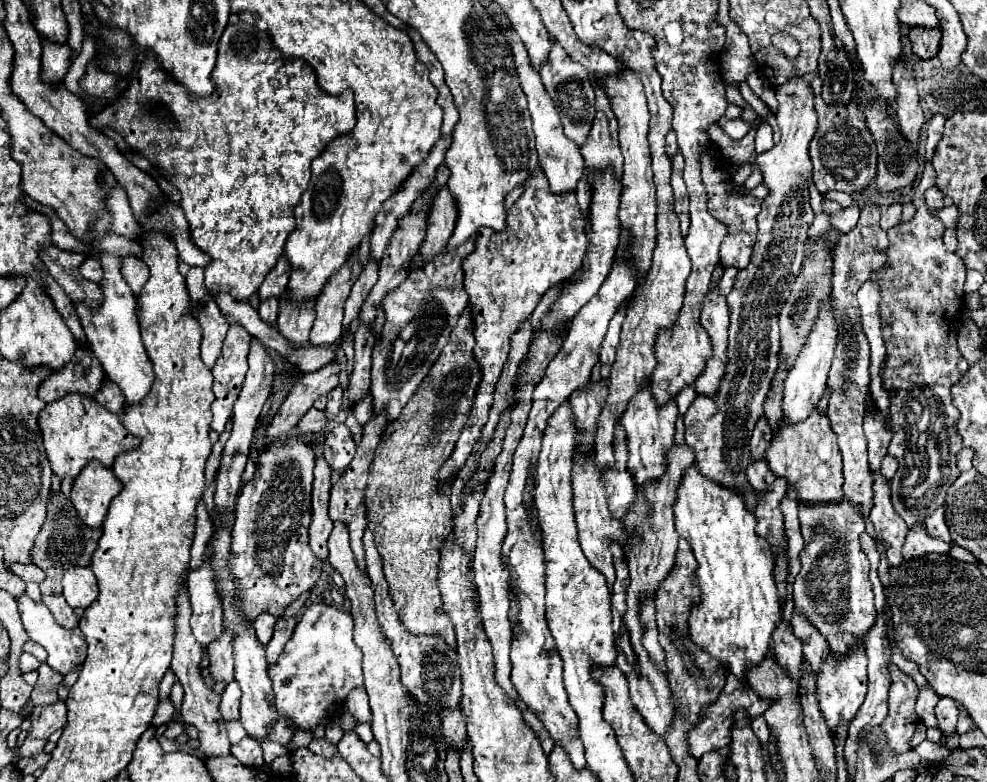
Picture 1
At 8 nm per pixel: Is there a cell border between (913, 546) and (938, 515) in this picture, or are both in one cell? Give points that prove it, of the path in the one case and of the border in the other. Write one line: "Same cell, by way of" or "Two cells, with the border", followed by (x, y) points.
Two cells, with the border (924, 522), (927, 525), (927, 530), (929, 534), (932, 534), (933, 536), (938, 536), (940, 539), (943, 539), (944, 541), (947, 541), (949, 543)

